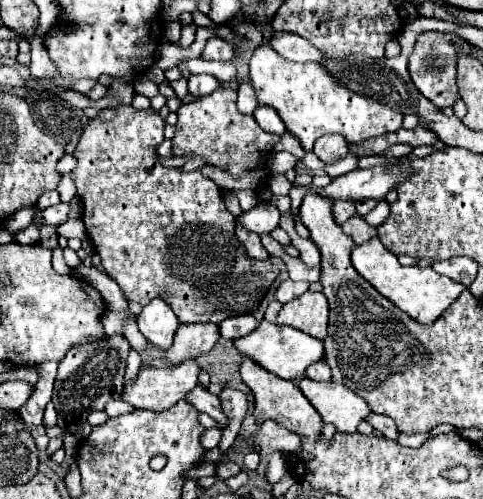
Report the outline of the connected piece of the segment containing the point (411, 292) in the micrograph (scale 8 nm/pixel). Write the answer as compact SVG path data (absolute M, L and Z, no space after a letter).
M379 237L357 245L351 253L353 259L353 267L383 295L387 297L391 303L395 303L401 311L405 311L409 317L413 317L415 321L419 321L421 325L429 325L433 321L437 321L445 309L463 293L463 285L439 275L437 271L433 271L431 267L403 267L399 265L397 257L387 251L383 247L383 243L379 241Z

